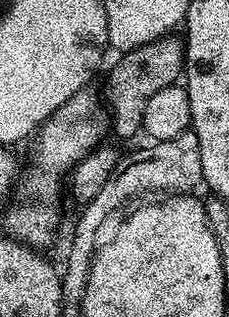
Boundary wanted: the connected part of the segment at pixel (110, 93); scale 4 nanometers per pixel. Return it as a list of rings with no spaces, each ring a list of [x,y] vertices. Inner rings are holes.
[[[177,36],[156,38],[154,42],[124,51],[118,58],[121,59],[109,70],[103,98],[111,111],[112,132],[114,130],[121,138],[133,138],[141,130],[143,108],[147,108],[147,100],[151,100],[155,92],[174,85],[182,77],[185,68],[185,43]]]

